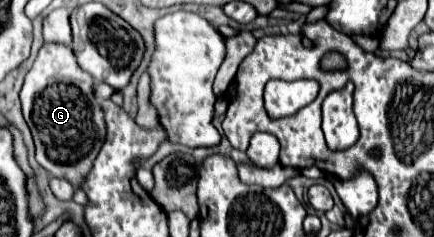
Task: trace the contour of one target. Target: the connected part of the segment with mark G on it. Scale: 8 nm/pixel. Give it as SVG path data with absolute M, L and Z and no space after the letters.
M45 43L25 77L21 89L25 121L33 133L37 161L53 177L67 179L73 187L81 187L89 175L95 155L107 139L105 111L95 101L93 77L83 71L71 47L61 43Z

